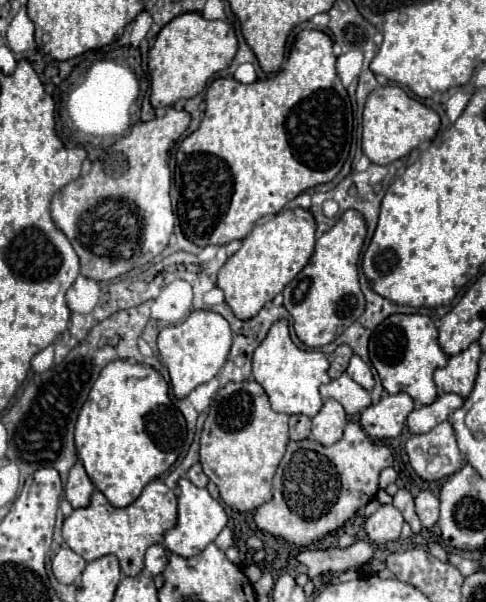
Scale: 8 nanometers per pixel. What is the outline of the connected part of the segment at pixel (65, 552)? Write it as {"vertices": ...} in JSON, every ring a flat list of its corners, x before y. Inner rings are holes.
{"vertices":[[60,548,56,552,56,556,52,558,52,572,56,576,58,582,62,584,72,584,76,582,76,578,82,574,86,566,86,560,80,558,78,554,74,554,70,548]]}

